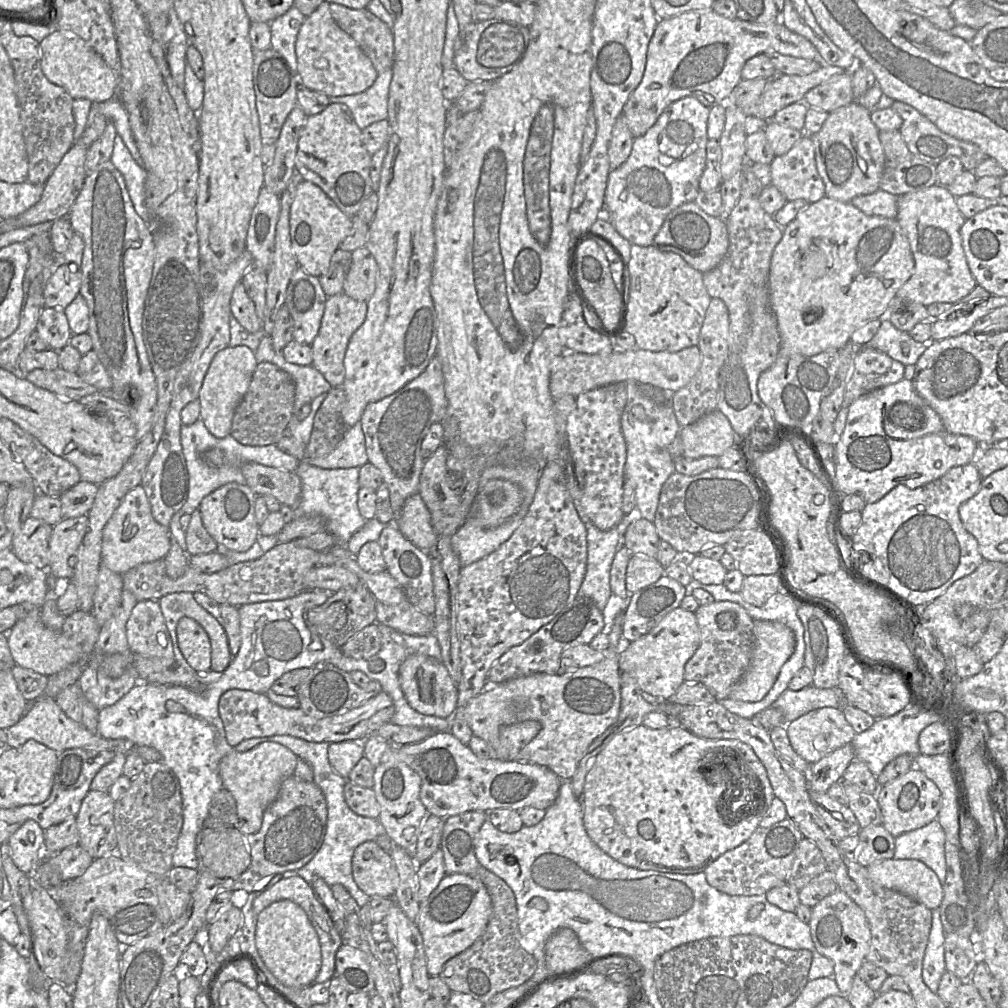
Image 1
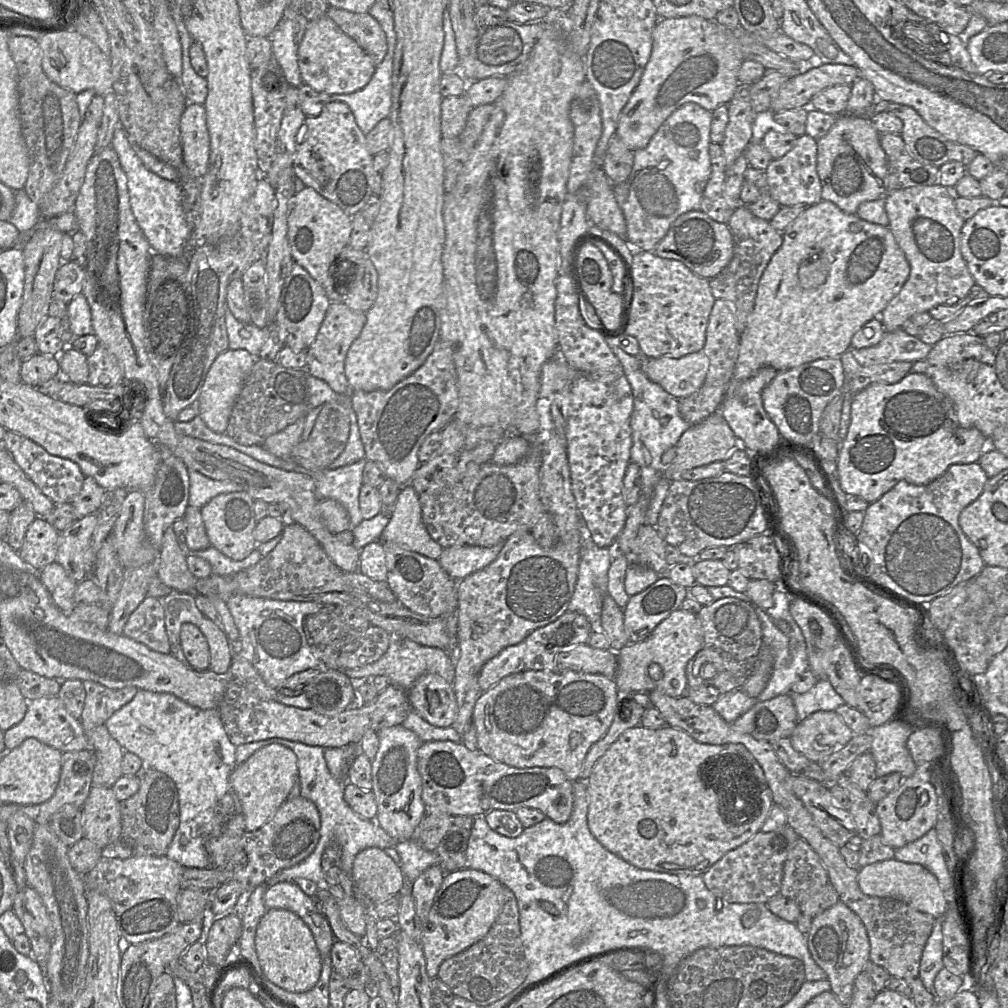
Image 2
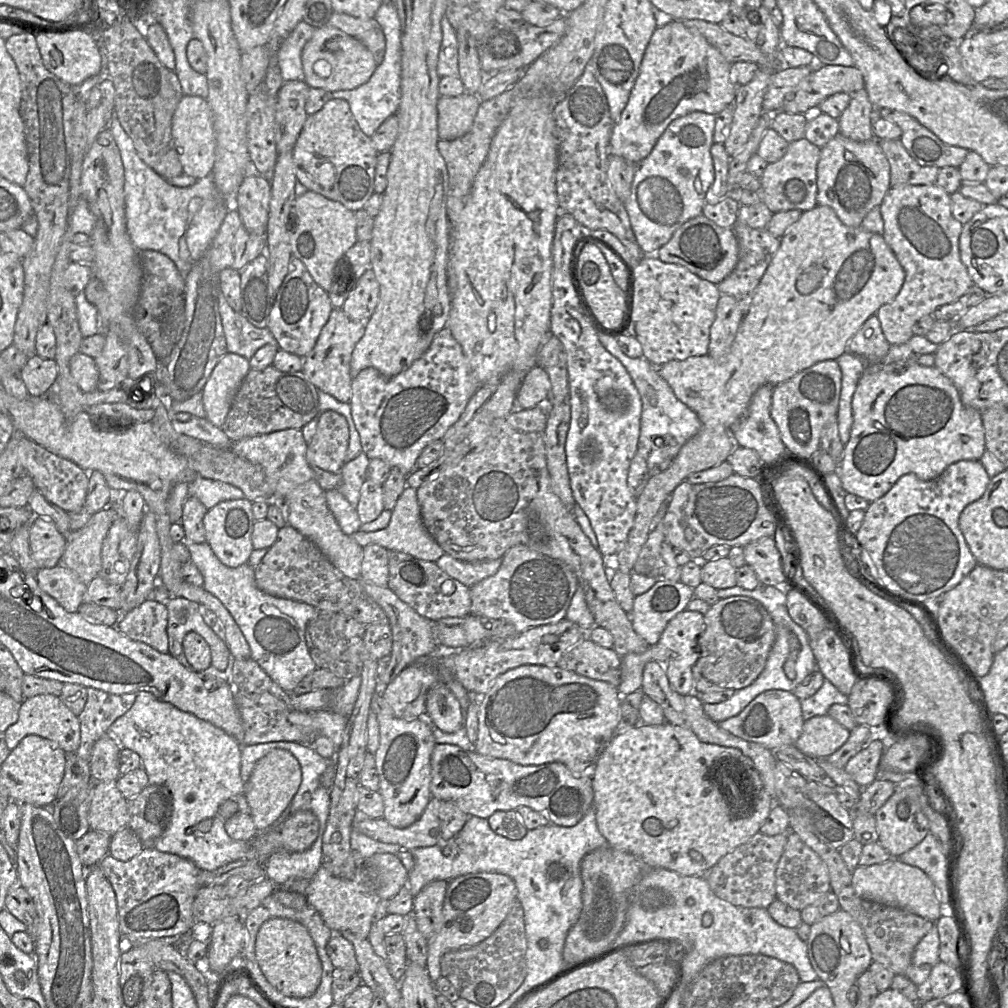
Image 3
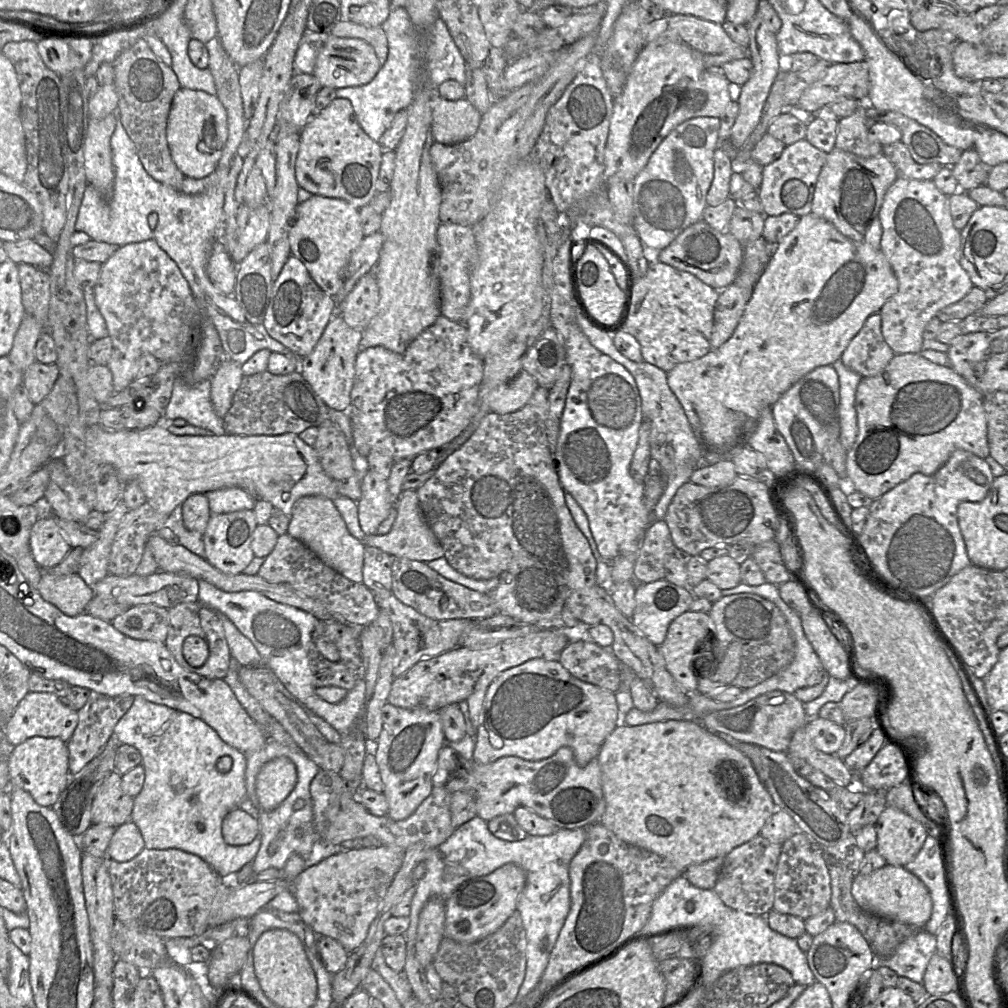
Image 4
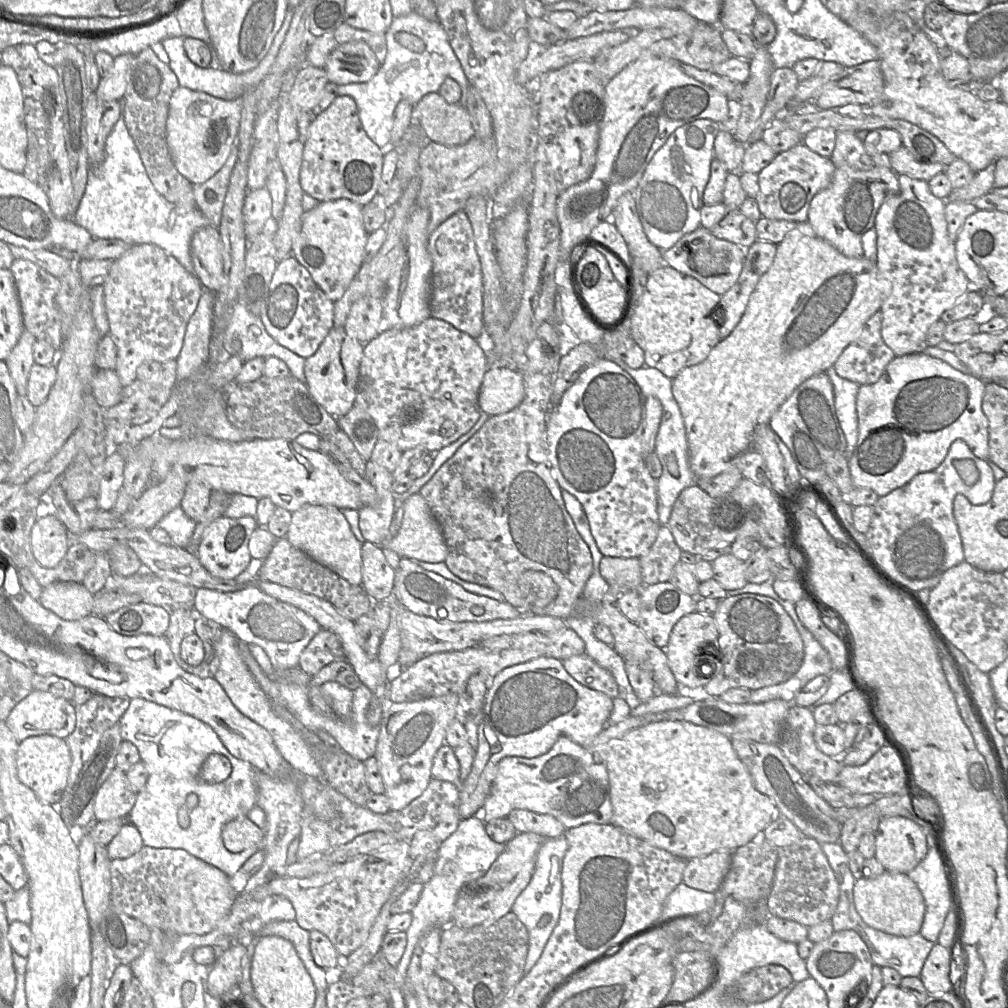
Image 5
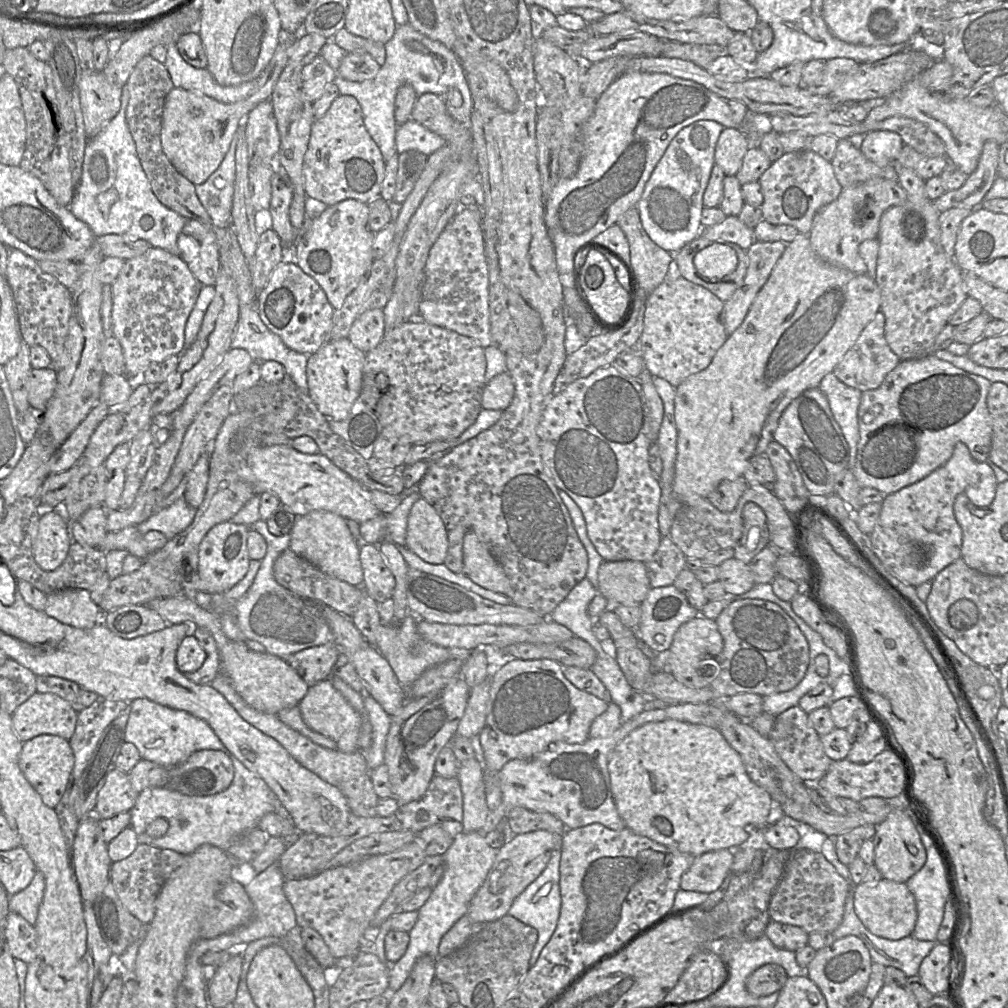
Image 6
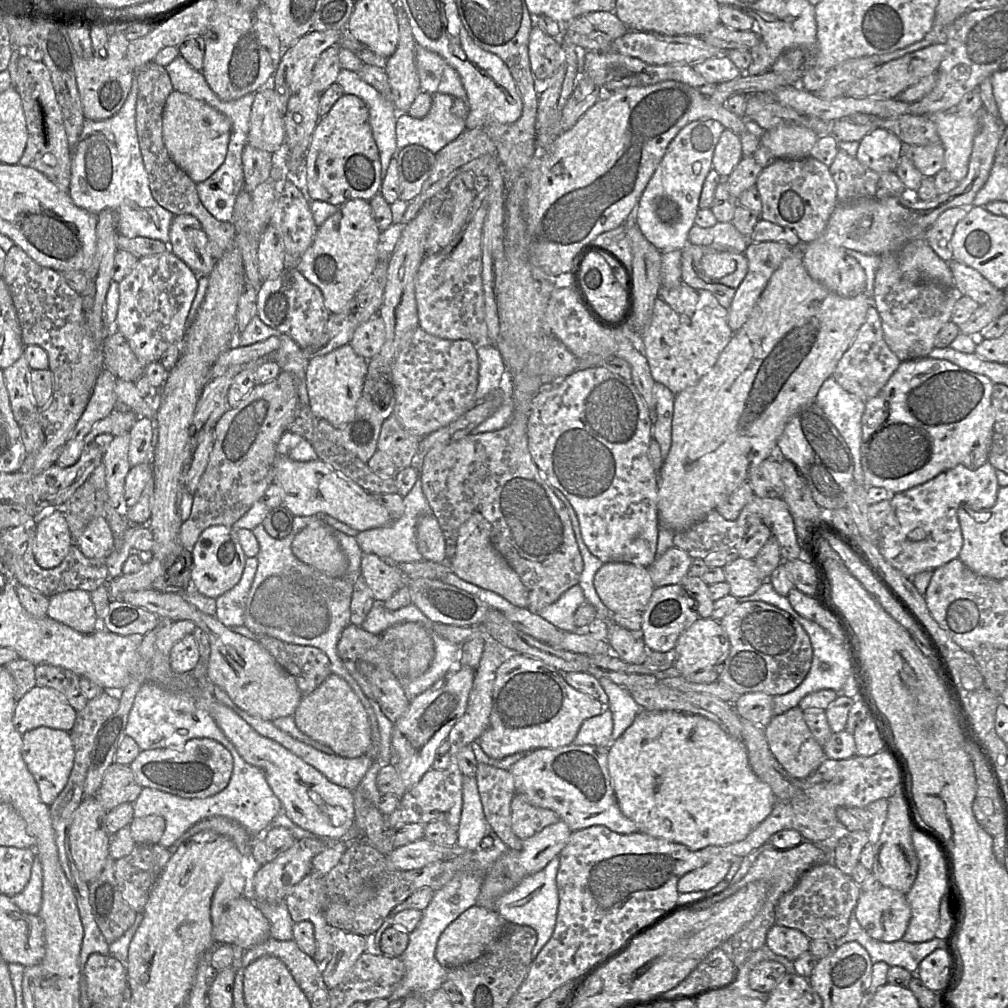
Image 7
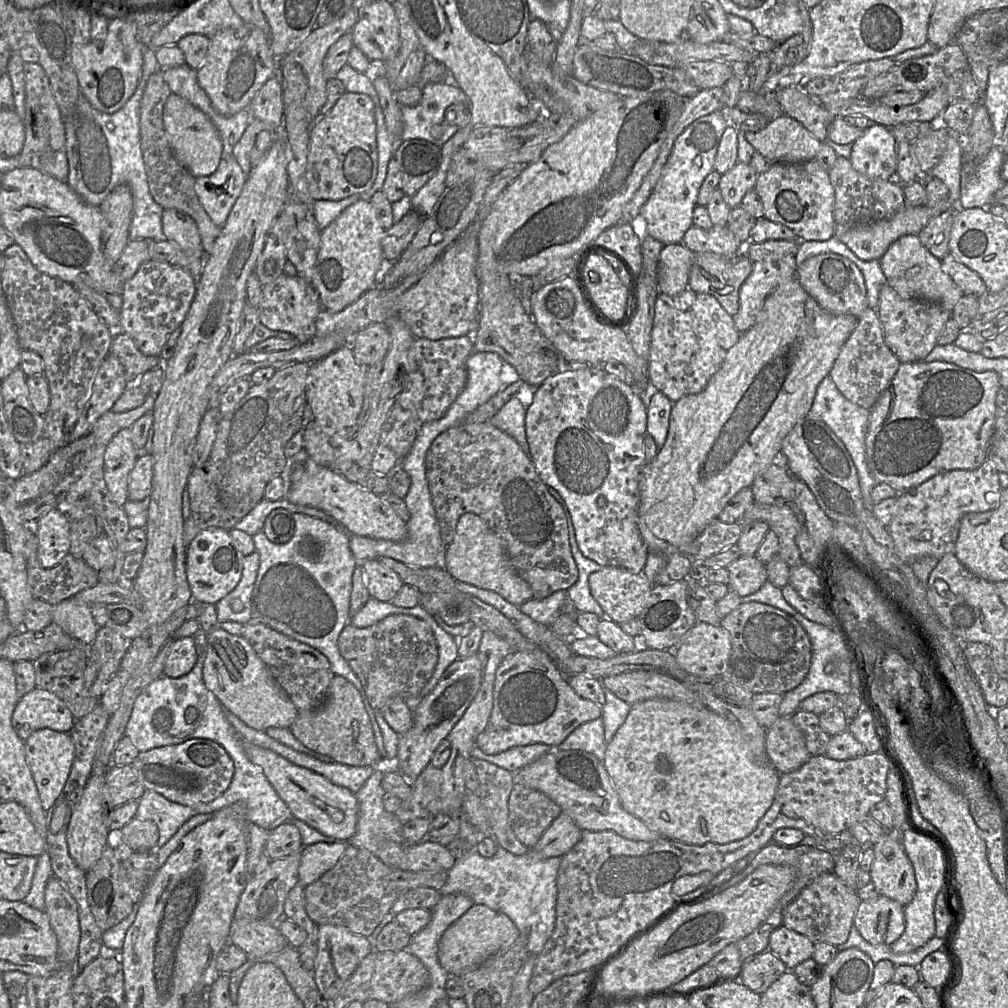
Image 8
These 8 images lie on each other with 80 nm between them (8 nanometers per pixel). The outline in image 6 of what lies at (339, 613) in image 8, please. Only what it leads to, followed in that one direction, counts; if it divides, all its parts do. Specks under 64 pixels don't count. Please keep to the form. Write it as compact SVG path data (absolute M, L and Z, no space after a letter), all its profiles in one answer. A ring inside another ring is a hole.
M255 495L231 518L235 524L244 524L260 533L266 543L267 551L248 591L238 601L227 599L223 593L212 594L210 612L216 616L231 614L236 617L244 636L262 644L265 652L283 660L303 649L324 645L333 641L331 630L321 616L321 604L305 600L286 588L274 578L273 565L279 555L290 548L290 534L275 536L267 529L267 524L260 518L260 496Z

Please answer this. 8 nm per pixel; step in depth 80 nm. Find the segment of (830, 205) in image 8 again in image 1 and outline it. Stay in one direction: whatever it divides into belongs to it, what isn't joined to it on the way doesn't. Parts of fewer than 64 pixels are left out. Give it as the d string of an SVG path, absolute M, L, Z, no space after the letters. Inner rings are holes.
M808 134L803 137L784 155L775 156L770 164L771 185L775 186L787 201L803 199L814 203L825 196L825 185L820 177L815 159L815 149Z

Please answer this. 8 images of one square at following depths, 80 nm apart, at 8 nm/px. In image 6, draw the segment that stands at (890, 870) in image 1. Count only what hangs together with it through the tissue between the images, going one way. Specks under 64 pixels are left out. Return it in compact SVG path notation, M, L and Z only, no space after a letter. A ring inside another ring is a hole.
M882 878L875 884L857 884L853 893L855 913L872 934L889 940L899 940L912 934L917 921L917 909L915 897L906 883Z

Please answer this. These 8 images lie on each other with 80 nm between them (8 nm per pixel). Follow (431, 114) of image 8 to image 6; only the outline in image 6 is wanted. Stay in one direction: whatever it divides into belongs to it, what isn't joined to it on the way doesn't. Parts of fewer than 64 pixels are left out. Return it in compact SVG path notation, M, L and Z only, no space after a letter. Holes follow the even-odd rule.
M411 119L398 125L395 139L398 154L416 150L429 156L447 144L444 138Z

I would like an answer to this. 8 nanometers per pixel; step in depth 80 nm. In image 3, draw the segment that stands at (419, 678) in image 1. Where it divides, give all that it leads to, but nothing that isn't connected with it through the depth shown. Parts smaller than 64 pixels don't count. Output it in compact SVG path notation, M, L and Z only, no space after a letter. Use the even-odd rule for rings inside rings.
M438 683L427 694L425 718L445 733L454 733L464 727L460 703L444 683Z

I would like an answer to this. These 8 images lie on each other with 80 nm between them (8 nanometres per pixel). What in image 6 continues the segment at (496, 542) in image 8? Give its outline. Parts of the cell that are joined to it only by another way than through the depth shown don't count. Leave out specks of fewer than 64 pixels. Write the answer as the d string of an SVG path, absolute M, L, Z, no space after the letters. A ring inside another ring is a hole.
M473 531L467 532L463 539L463 565L464 575L475 584L511 596L511 584L503 567Z

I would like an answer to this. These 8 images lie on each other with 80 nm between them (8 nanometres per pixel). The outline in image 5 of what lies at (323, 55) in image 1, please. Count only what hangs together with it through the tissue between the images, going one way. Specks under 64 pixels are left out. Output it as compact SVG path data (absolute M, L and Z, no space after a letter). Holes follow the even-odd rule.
M364 41L338 44L323 67L329 82L336 85L369 81L379 70L374 52Z

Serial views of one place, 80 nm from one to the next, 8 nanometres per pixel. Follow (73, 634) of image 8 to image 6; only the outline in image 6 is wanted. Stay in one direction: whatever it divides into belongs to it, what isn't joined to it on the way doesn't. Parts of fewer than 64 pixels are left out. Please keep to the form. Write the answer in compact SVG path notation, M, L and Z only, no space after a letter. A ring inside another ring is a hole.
M65 589L47 595L44 612L60 623L90 629L100 622L101 611L86 589Z

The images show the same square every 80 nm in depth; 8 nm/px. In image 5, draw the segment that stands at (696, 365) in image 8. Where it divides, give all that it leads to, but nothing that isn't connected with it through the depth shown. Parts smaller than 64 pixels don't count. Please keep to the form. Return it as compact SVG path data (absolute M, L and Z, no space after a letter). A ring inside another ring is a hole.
M665 265L649 274L639 300L633 300L627 328L643 350L645 364L674 379L684 368L704 361L721 341L715 322L721 296L696 279Z

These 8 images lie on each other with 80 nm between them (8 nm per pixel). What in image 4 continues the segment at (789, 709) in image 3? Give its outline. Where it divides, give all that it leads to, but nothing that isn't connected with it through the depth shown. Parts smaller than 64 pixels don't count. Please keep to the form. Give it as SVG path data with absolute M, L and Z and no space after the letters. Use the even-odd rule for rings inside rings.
M775 690L762 694L741 706L708 713L700 720L700 724L714 734L726 735L737 741L776 752L787 752L796 730L807 724L807 716L804 703L793 693Z

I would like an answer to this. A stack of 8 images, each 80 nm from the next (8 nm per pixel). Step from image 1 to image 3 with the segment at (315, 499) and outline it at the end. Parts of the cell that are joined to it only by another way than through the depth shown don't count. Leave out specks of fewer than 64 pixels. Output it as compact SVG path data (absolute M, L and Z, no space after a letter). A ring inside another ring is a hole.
M361 451L358 456L346 462L342 467L342 481L336 490L340 492L355 509L359 501L361 486L366 479L368 464L368 456Z

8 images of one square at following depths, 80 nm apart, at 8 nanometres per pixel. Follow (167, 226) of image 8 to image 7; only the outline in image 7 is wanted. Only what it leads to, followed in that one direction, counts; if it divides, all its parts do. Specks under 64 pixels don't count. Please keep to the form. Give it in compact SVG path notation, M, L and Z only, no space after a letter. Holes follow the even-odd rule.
M175 215L169 230L169 249L195 274L208 276L215 259L208 251L208 237L193 216Z

